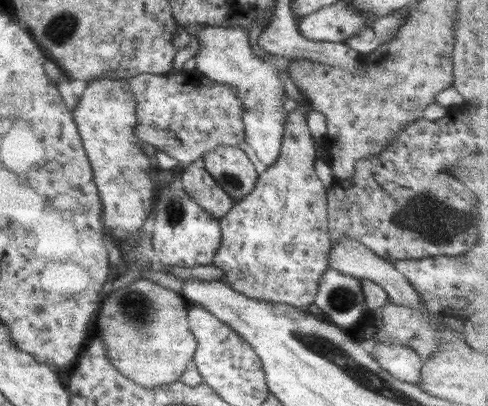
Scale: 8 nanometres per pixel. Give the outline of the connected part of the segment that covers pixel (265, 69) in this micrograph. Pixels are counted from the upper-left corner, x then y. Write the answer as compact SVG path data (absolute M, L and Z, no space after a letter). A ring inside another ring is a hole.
M196 24L196 71L205 75L210 80L224 82L230 84L236 94L242 98L242 104L245 106L243 116L245 126L245 142L248 144L258 156L258 159L264 165L272 165L280 156L281 152L281 138L283 135L283 124L285 121L286 111L280 109L284 105L284 99L288 97L284 85L279 78L279 72L283 71L289 73L290 59L280 55L271 55L269 61L264 61L254 55L248 40L248 32L244 26L206 26L206 24Z

